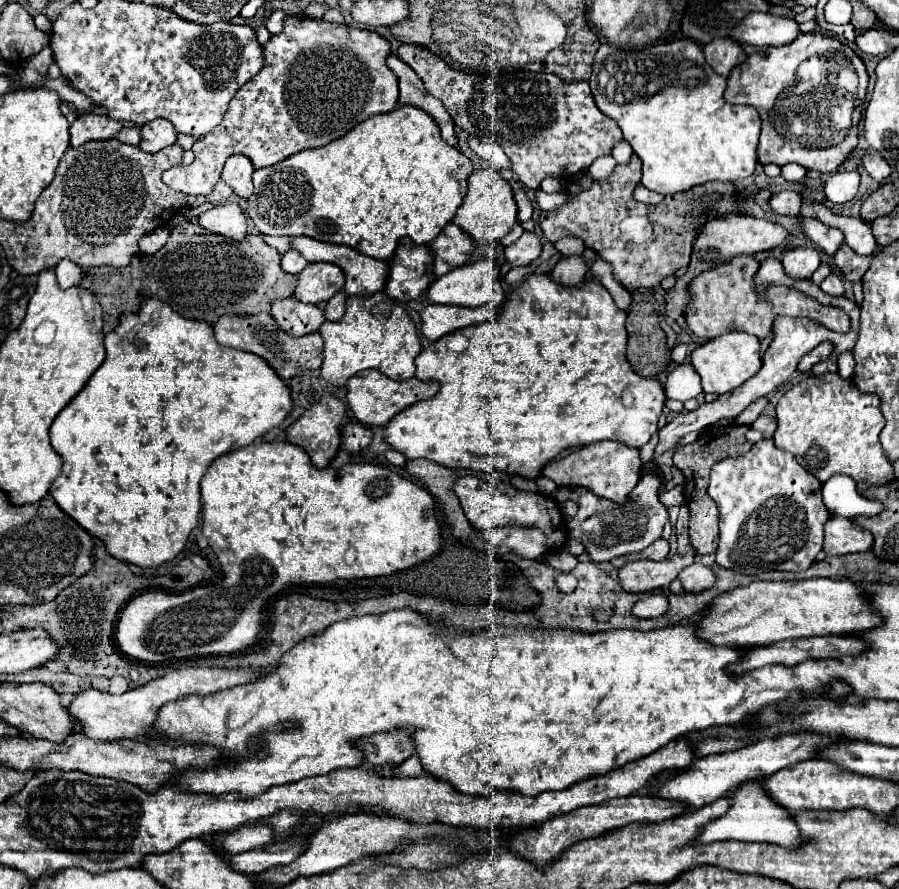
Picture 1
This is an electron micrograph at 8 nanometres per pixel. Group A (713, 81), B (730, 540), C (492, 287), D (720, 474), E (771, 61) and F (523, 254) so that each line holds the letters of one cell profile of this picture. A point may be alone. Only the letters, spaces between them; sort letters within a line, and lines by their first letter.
A
B D
C
E
F

